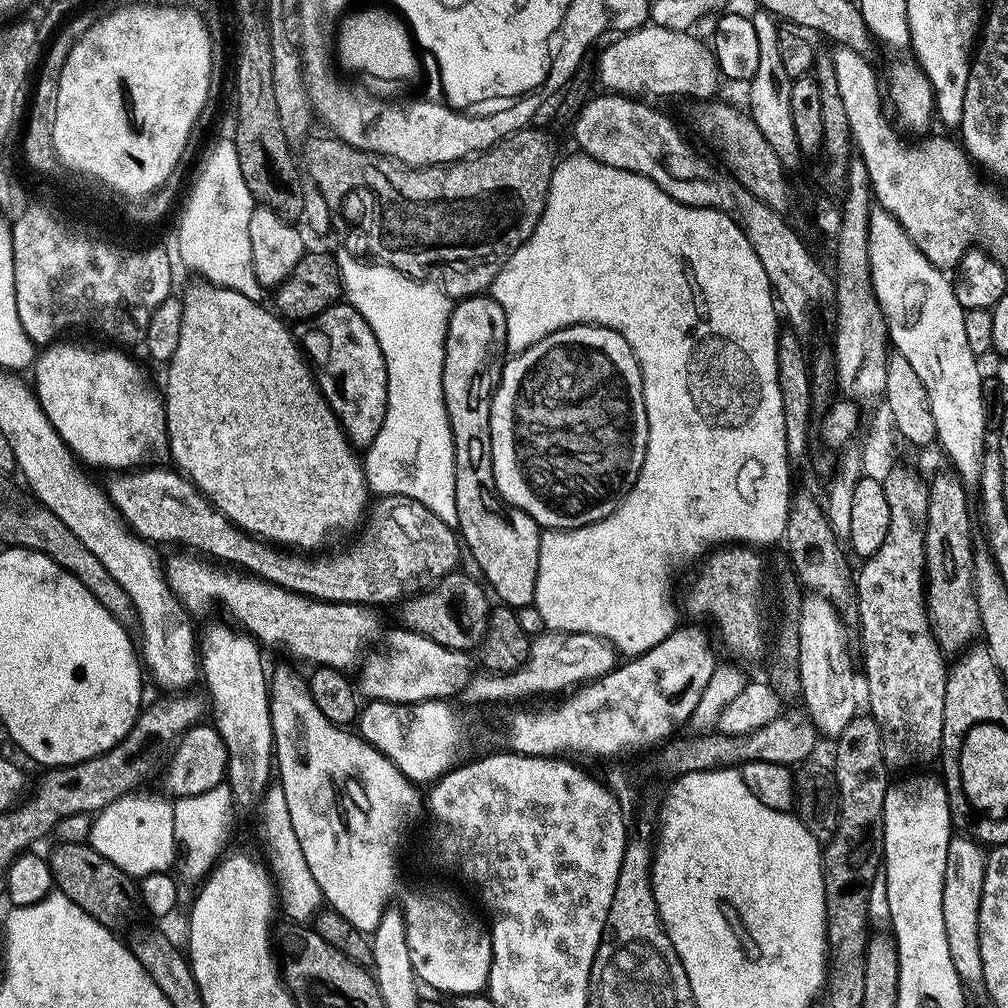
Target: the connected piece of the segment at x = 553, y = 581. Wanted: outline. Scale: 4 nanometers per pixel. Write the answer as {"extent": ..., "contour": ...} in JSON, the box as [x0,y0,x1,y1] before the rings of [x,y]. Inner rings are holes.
{"extent":[490,154,794,658],"contour":[[[585,154],[575,155],[565,160],[563,157],[557,163],[552,172],[548,201],[540,221],[536,223],[530,239],[511,253],[499,274],[493,277],[490,294],[506,314],[507,346],[511,353],[528,349],[531,344],[559,328],[571,328],[573,324],[594,324],[612,328],[624,335],[640,364],[644,405],[648,415],[648,445],[642,470],[632,489],[609,516],[603,516],[592,524],[583,524],[581,528],[541,531],[534,601],[534,608],[540,611],[541,618],[548,623],[546,625],[555,625],[552,623],[557,620],[560,623],[557,625],[569,632],[593,632],[596,636],[605,636],[623,655],[625,652],[625,657],[631,658],[642,656],[658,646],[677,627],[676,612],[668,597],[668,575],[672,572],[676,556],[684,560],[698,560],[709,550],[733,542],[744,546],[761,546],[767,540],[780,542],[785,539],[794,483],[787,462],[786,422],[783,420],[782,391],[779,390],[778,382],[778,342],[781,329],[776,328],[778,304],[774,299],[772,283],[762,270],[762,262],[758,262],[758,254],[754,254],[754,246],[750,246],[746,234],[728,213],[719,212],[717,208],[697,208],[695,204],[683,204],[668,196],[653,180],[648,180],[642,174],[603,164]]]}

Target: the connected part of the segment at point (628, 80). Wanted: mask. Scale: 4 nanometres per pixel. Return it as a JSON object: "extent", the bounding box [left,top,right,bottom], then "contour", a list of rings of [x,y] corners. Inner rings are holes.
{"extent":[598,24,717,100],"contour":[[[647,24],[648,26],[644,26],[638,30],[634,30],[618,39],[614,42],[610,43],[600,54],[598,58],[598,78],[601,84],[606,87],[607,91],[623,94],[623,95],[631,95],[631,96],[643,96],[646,98],[652,98],[648,96],[674,96],[676,94],[686,94],[688,96],[692,96],[696,94],[698,97],[702,98],[701,100],[711,99],[712,94],[712,70],[714,74],[714,65],[717,63],[716,56],[713,49],[706,43],[706,45],[691,31],[678,31],[674,29],[666,29],[662,26],[657,26],[655,24]]]}

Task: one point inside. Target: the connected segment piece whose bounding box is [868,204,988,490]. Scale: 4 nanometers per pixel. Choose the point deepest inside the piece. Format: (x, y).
(926, 324)

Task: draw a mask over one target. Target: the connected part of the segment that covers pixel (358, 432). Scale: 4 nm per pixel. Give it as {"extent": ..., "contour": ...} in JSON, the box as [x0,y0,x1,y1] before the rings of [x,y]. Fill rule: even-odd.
{"extent":[302,302,388,446],"contour":[[[347,302],[332,303],[311,324],[312,329],[305,334],[304,340],[302,336],[302,348],[318,373],[320,390],[328,405],[336,411],[353,445],[367,446],[386,418],[388,401],[386,362],[378,338],[374,338],[360,311]]]}

